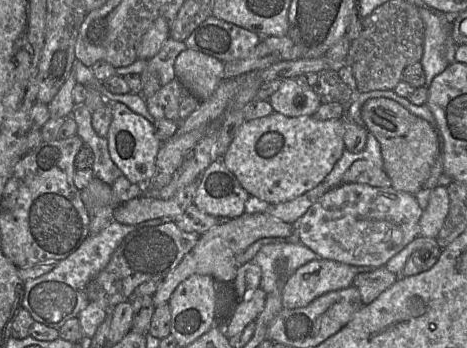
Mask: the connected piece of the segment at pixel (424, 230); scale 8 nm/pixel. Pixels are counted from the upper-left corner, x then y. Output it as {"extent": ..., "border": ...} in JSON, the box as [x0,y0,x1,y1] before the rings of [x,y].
{"extent":[419,187,449,238],"border":[[[447,187],[432,189],[428,205],[419,220],[419,236],[436,238],[444,225],[449,206]]]}

